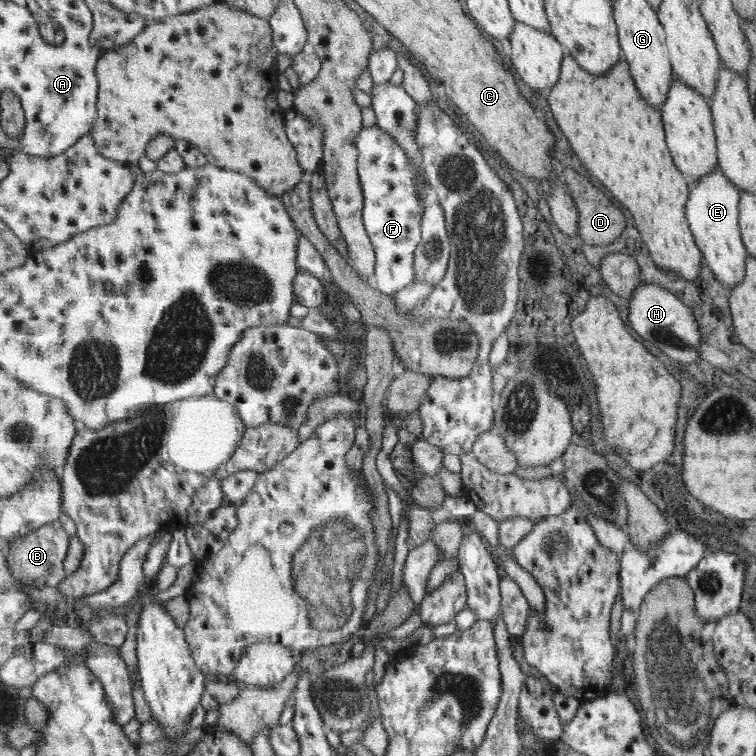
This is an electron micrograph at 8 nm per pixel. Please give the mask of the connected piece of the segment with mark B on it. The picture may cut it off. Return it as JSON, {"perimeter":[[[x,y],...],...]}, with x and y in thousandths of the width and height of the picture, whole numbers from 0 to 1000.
{"perimeter":[[[79,688],[60,693],[50,702],[41,702],[25,713],[19,713],[13,728],[15,757],[25,770],[38,775],[67,775],[74,776],[89,765],[86,759],[86,739],[91,730],[91,714],[94,708],[83,697]]]}

